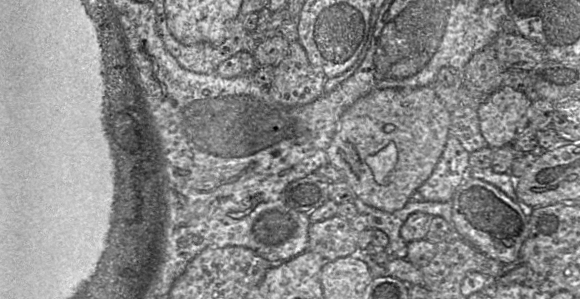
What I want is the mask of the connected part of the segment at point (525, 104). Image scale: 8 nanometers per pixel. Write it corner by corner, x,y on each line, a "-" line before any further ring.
511,87
495,91
478,108
482,135
493,149
512,144
529,126
532,101

